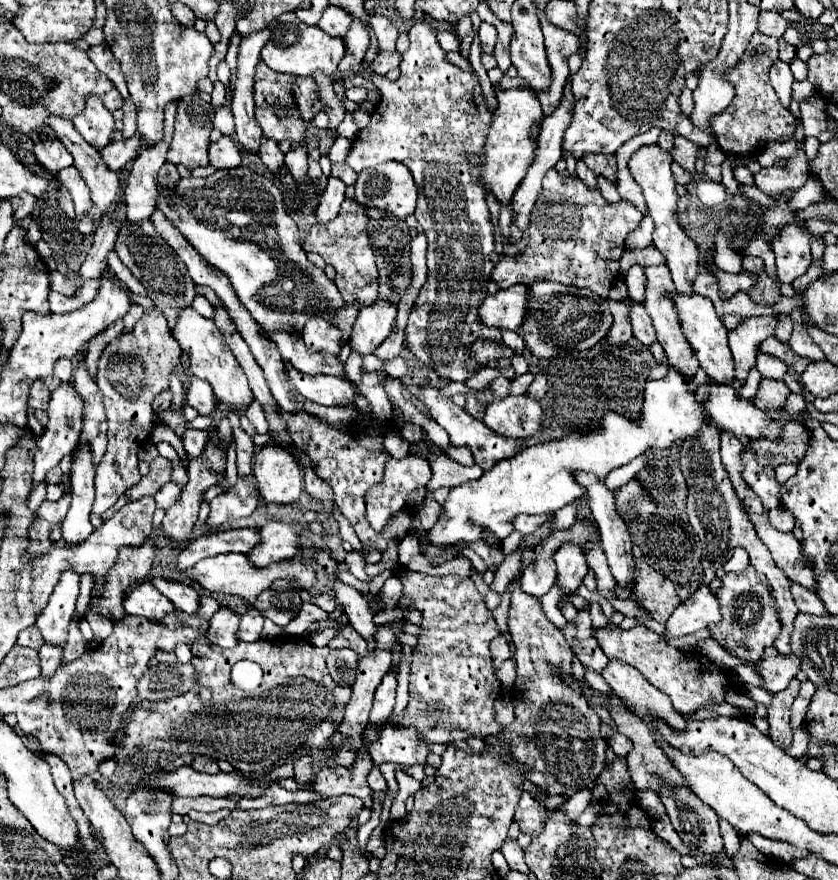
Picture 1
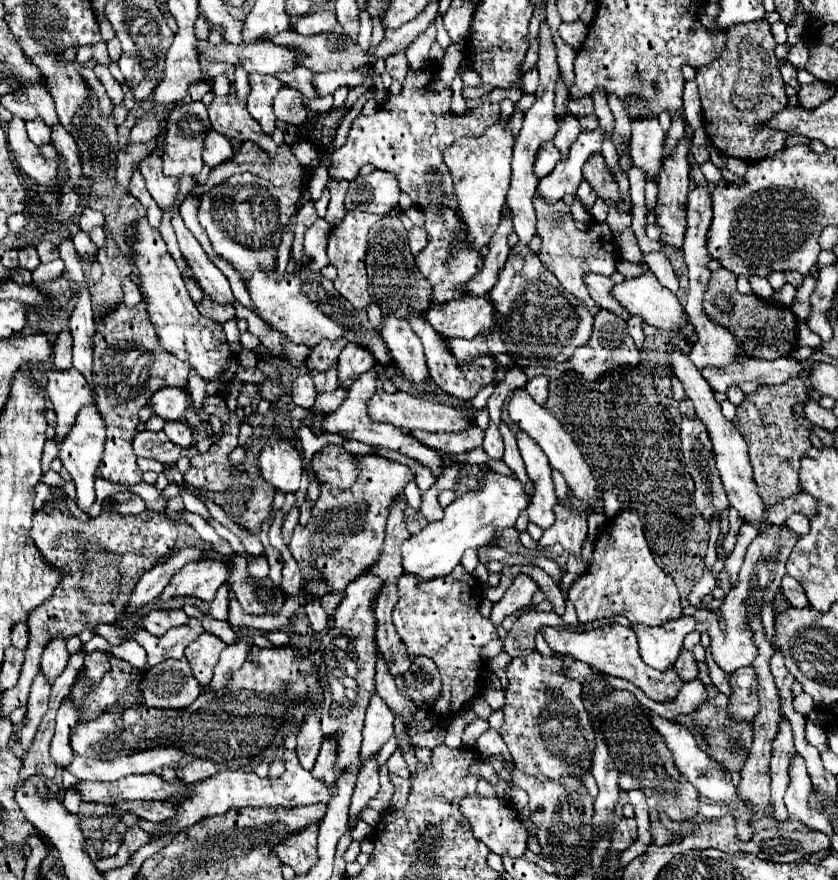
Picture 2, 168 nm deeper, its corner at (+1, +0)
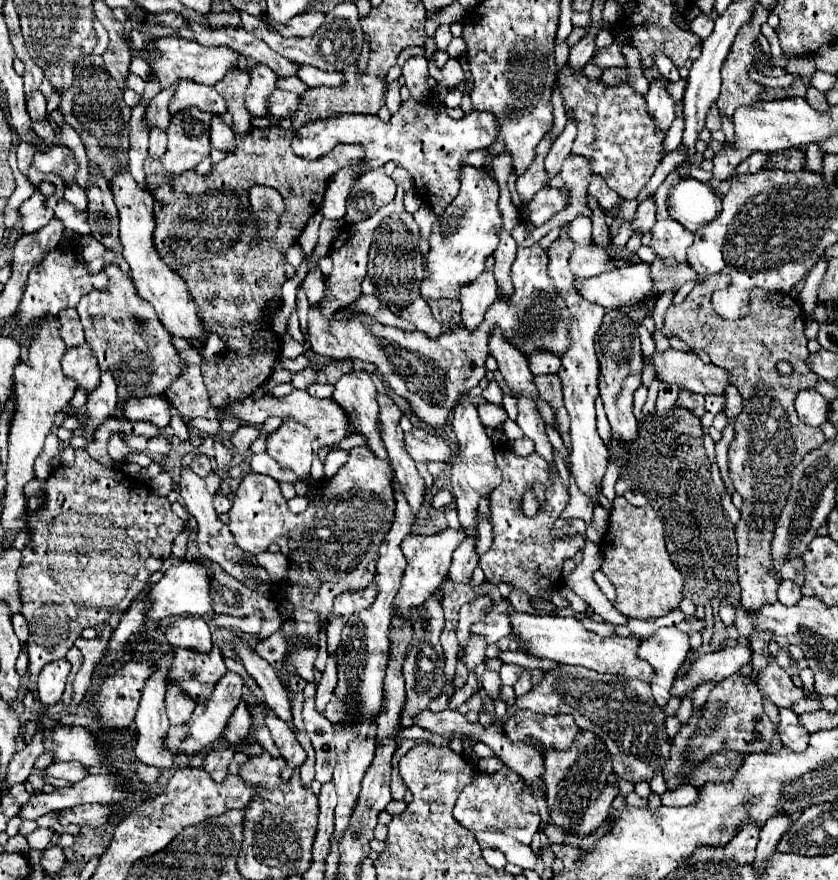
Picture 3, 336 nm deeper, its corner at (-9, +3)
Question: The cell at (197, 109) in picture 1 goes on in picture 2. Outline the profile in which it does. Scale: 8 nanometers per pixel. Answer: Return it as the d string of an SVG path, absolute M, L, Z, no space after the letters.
M190 102L176 106L168 116L168 130L166 130L166 142L164 142L164 174L166 176L196 176L202 172L202 148L204 138L210 132L210 120L208 120L208 108L202 102Z

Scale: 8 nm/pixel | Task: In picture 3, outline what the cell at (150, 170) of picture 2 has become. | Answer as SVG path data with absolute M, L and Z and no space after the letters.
M150 129L150 151L148 151L148 155L152 159L160 159L164 155L164 151L166 151L166 145L168 145L166 131Z

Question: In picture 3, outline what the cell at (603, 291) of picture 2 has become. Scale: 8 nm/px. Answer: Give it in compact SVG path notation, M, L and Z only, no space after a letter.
M576 245L570 257L570 269L576 277L594 277L604 271L616 269L602 247L598 245Z

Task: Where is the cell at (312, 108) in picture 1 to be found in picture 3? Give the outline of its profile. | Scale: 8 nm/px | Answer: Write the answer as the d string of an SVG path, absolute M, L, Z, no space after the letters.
M276 89L276 93L272 93L272 97L268 97L268 115L270 117L290 119L296 109L298 109L298 95L294 95L294 93Z

